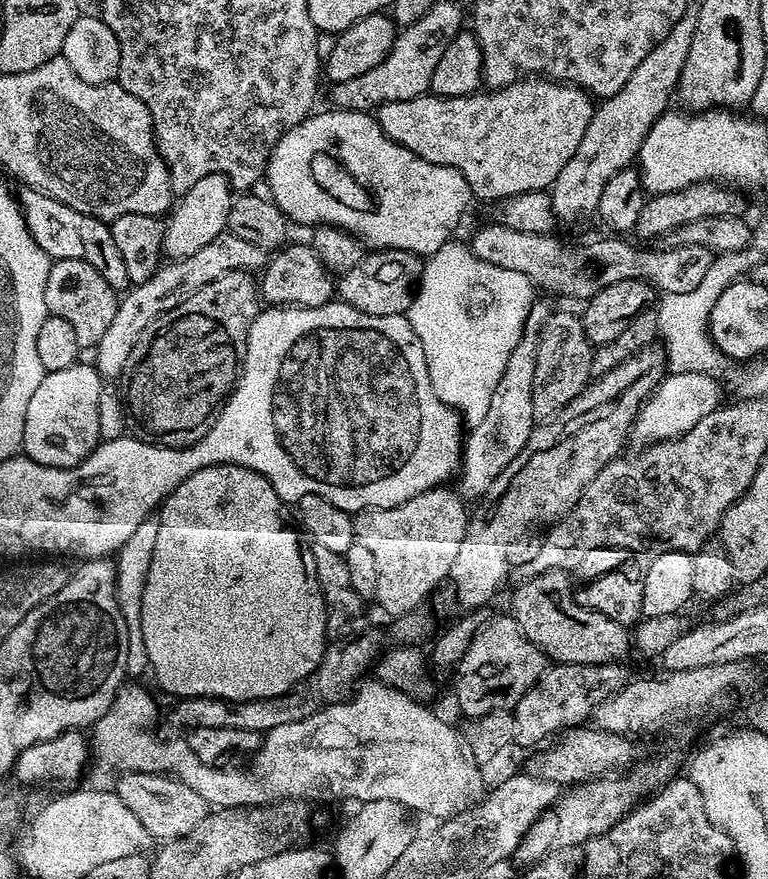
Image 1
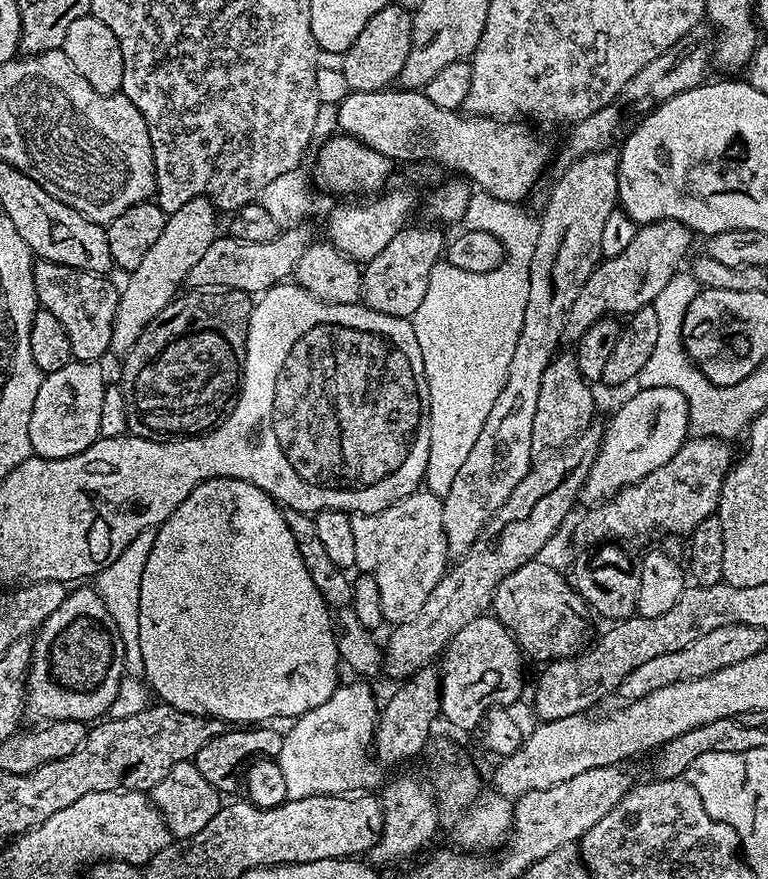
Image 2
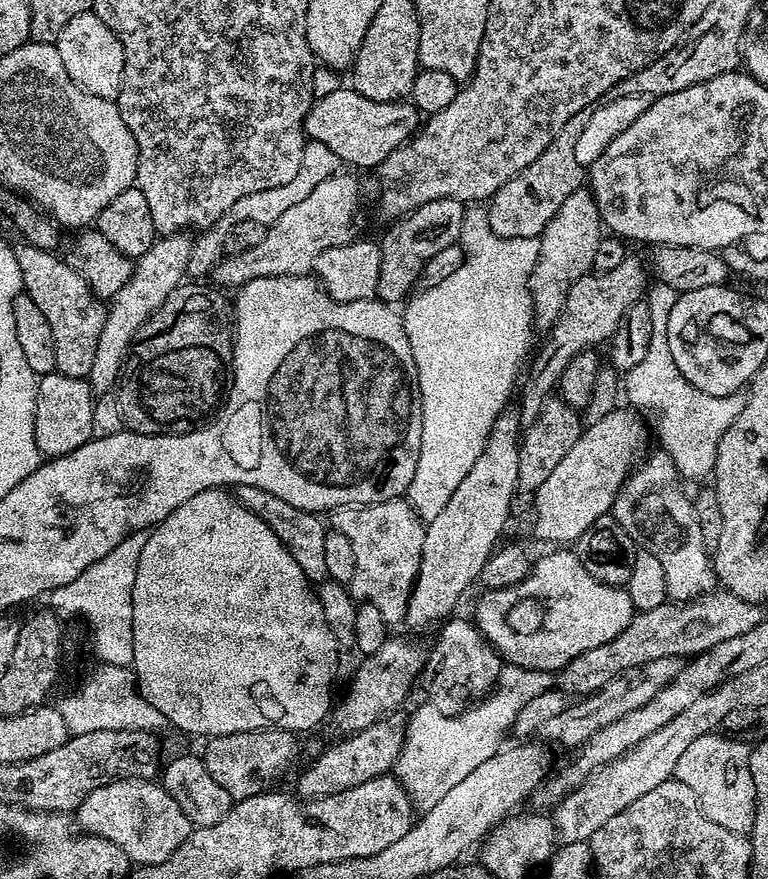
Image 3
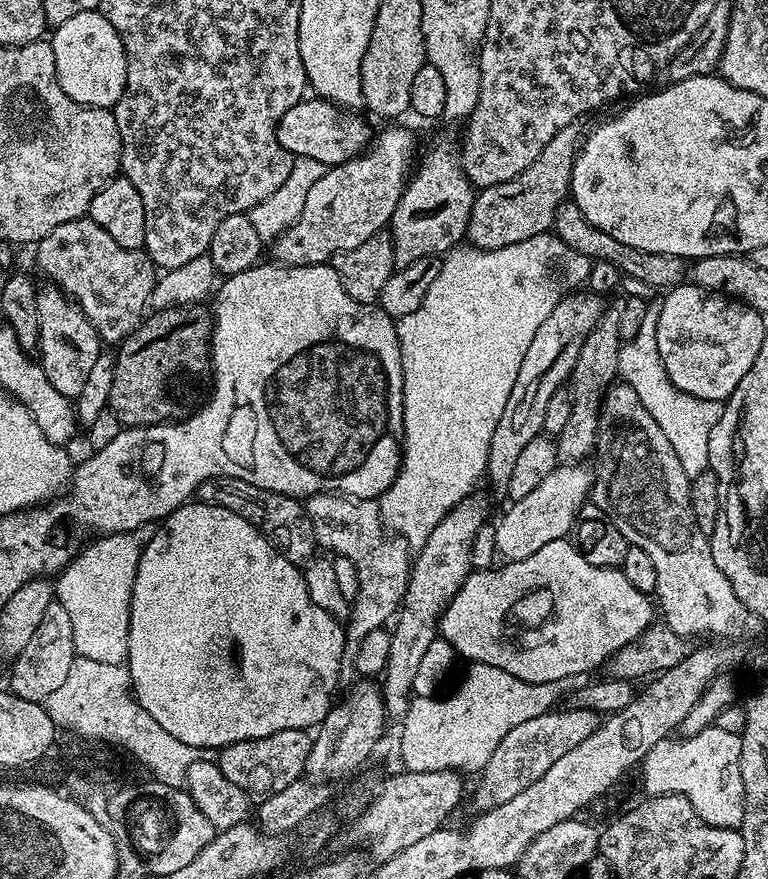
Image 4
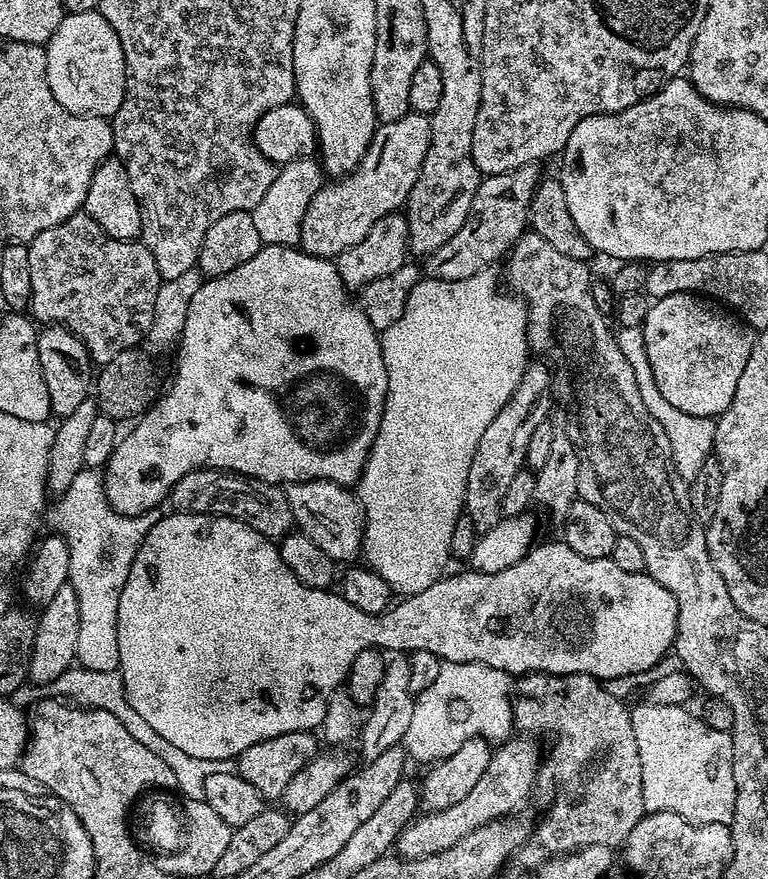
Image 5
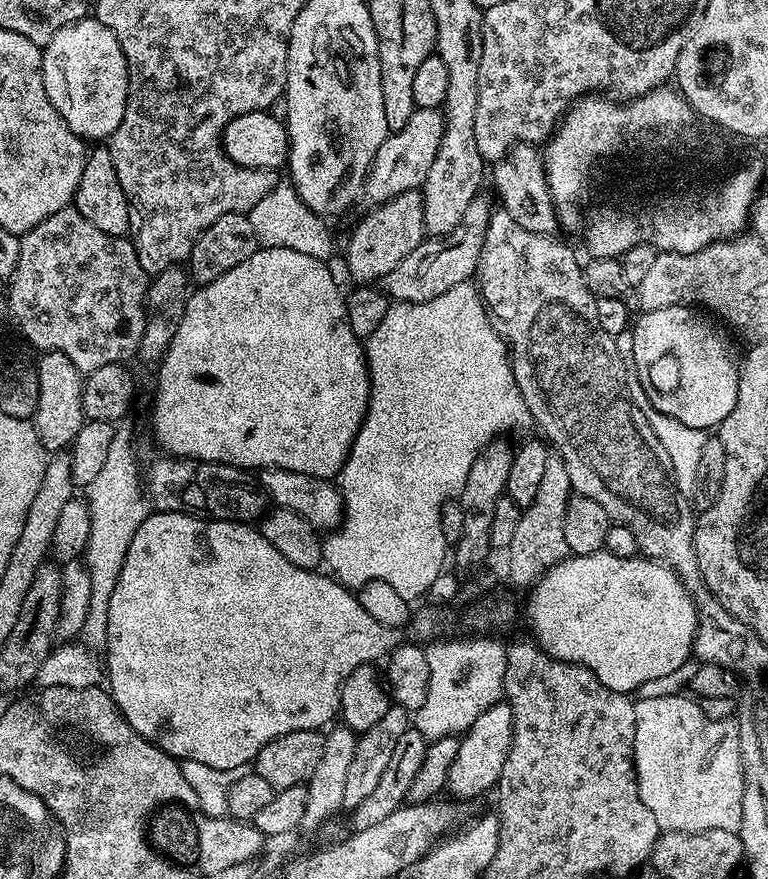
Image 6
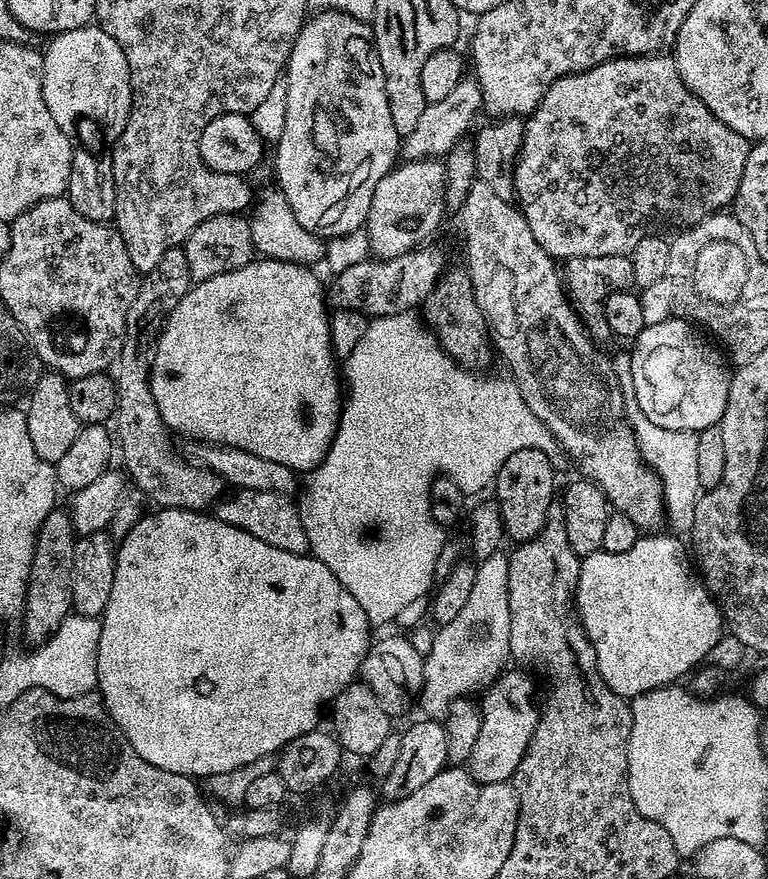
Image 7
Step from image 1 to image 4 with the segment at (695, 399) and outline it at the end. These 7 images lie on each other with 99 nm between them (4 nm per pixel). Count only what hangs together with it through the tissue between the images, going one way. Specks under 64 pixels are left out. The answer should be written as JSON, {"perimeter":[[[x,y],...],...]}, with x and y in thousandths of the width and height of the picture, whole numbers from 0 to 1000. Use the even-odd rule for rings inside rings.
{"perimeter":[[[727,528],[697,557],[668,570],[645,597],[647,629],[660,638],[677,638],[699,629],[715,617],[736,613],[747,597],[755,578],[770,561],[772,536],[760,528]]]}

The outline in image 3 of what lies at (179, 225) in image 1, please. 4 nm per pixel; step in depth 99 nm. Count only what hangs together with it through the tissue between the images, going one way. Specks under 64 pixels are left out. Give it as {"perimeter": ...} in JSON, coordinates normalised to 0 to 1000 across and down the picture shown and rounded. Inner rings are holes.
{"perimeter":[[[245,266],[215,268],[204,272],[203,276],[195,280],[195,284],[190,284],[190,289],[185,289],[181,296],[173,299],[172,315],[167,317],[164,325],[159,325],[159,330],[154,330],[154,334],[146,338],[135,357],[128,398],[122,398],[122,412],[117,416],[117,425],[112,429],[121,447],[141,448],[150,443],[177,378],[194,364],[198,355],[206,353],[206,348],[211,348],[216,339],[221,339],[224,331],[241,322],[251,274],[251,270]]]}

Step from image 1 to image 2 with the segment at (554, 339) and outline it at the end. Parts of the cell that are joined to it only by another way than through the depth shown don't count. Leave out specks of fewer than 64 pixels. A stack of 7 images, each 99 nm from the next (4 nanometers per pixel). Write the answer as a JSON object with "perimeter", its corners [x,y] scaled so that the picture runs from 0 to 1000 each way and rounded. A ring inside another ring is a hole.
{"perimeter":[[[730,399],[728,403],[719,406],[719,411],[711,416],[711,425],[706,425],[706,440],[701,444],[701,466],[695,471],[695,491],[693,494],[693,509],[694,511],[703,512],[703,510],[714,510],[708,512],[724,512],[730,507],[738,506],[741,503],[750,499],[757,491],[762,490],[767,486],[766,482],[771,478],[771,472],[776,469],[776,455],[771,452],[772,438],[767,433],[760,431],[760,428],[753,421],[753,412],[750,411],[749,404],[743,399]]]}

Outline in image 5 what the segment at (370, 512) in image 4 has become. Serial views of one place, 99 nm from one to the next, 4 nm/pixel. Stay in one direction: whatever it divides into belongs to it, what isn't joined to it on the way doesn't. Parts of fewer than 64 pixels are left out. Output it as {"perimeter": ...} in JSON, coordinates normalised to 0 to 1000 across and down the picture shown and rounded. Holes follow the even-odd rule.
{"perimeter":[[[388,546],[384,551],[370,555],[372,567],[378,571],[378,580],[384,600],[396,605],[404,612],[404,617],[411,618],[430,635],[439,639],[458,639],[462,633],[467,634],[474,617],[474,578],[469,575],[469,565],[457,554],[430,548],[428,546]]]}

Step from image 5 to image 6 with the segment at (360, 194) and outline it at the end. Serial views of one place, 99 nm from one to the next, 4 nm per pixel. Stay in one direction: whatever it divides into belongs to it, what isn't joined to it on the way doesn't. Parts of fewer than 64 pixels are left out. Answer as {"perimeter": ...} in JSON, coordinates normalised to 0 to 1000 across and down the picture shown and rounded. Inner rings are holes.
{"perimeter":[[[543,123],[534,139],[523,143],[523,148],[507,150],[497,166],[492,166],[492,175],[474,203],[473,222],[479,222],[486,233],[492,233],[525,218],[551,215],[555,198],[560,198],[560,189],[565,184],[565,175],[570,175],[577,147],[577,126],[566,123]]]}

